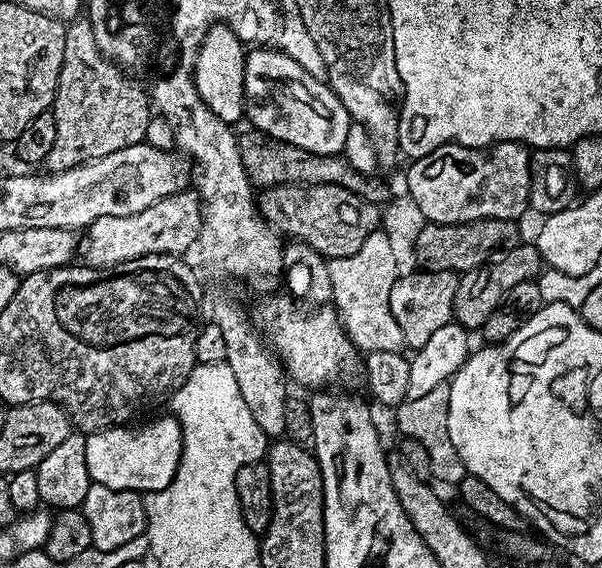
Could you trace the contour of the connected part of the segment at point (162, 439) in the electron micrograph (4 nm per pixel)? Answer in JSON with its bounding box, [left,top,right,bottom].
[86,413,182,493]

